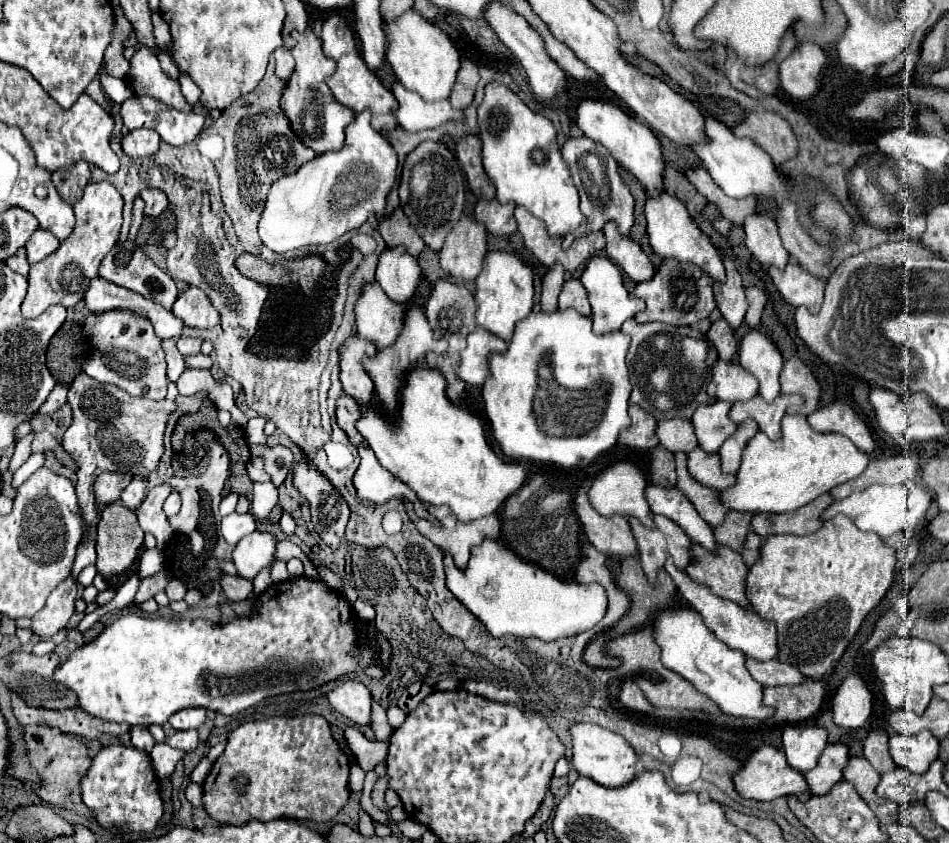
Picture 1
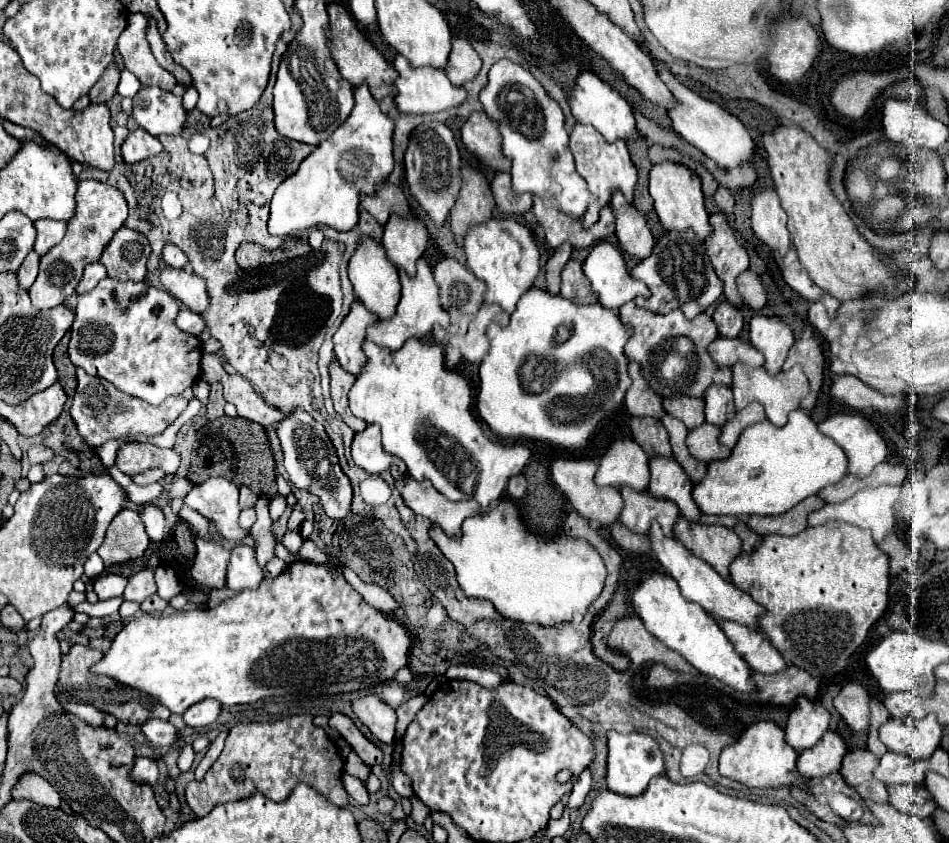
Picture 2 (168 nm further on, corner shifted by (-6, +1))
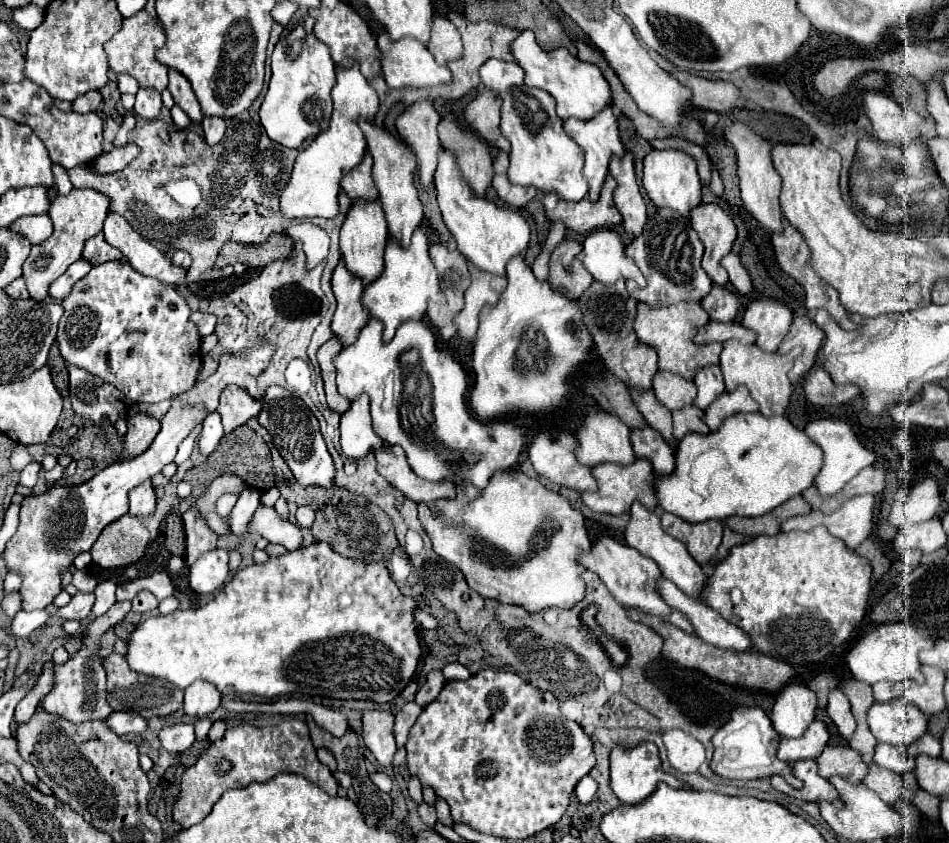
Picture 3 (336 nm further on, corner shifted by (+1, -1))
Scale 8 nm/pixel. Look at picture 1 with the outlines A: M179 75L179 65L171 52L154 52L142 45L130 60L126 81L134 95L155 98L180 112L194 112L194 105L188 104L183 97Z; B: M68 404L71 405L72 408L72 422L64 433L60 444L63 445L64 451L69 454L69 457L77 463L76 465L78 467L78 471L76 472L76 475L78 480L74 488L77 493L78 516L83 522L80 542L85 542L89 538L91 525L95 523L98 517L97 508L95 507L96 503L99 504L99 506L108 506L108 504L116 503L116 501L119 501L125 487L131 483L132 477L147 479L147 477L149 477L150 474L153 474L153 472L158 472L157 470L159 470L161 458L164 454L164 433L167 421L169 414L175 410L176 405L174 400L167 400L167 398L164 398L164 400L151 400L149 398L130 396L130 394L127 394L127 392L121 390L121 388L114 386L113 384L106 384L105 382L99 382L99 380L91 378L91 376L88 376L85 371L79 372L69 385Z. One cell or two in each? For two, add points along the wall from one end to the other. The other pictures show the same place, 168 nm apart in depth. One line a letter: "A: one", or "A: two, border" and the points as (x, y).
A: two, border (155, 52), (154, 55), (158, 59), (160, 67), (171, 77), (177, 79)
B: two, border (132, 476), (126, 473), (110, 471), (101, 473), (92, 483), (93, 499), (96, 502)

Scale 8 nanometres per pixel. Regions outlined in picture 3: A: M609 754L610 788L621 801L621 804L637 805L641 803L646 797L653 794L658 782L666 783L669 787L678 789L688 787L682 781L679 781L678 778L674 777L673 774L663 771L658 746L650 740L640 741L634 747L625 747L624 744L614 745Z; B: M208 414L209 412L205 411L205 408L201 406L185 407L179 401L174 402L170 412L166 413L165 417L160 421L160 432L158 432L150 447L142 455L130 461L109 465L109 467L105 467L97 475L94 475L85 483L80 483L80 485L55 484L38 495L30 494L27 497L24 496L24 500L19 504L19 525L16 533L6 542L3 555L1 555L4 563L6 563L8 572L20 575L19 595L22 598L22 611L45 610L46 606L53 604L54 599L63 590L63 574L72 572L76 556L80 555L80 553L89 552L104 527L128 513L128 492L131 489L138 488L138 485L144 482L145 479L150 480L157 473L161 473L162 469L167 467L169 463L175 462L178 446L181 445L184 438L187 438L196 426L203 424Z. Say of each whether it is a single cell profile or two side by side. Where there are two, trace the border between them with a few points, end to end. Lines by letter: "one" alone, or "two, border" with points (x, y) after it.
A: one
B: one

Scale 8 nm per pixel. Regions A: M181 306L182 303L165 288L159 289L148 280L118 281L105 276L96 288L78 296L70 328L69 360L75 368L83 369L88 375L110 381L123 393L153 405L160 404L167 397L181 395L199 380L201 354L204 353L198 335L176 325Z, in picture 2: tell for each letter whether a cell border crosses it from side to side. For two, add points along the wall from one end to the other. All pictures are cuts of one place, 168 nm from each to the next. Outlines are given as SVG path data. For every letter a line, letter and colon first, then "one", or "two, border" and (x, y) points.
A: one

